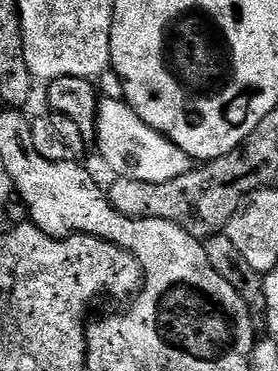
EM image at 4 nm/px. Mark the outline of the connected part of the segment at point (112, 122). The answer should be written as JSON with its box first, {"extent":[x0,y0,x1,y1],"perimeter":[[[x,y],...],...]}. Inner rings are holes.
{"extent":[96,98,194,183],"perimeter":[[[119,98],[108,99],[96,108],[96,143],[104,163],[113,171],[113,176],[134,181],[161,183],[182,177],[194,168],[194,160],[185,151],[174,146],[165,135],[159,135],[134,113],[127,102]],[[120,102],[120,103],[119,103]]]}

